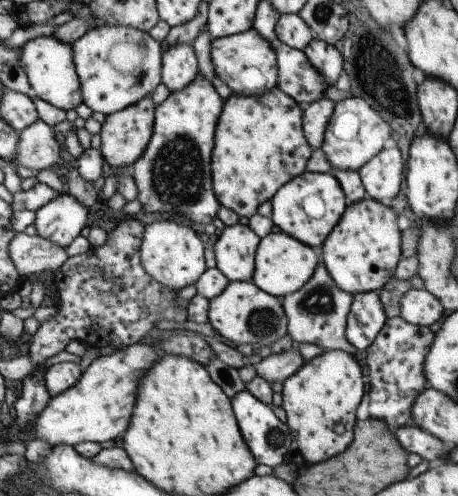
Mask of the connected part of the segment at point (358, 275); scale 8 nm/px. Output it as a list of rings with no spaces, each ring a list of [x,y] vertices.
[[[366,198],[346,207],[342,218],[323,242],[322,258],[333,281],[352,296],[356,293],[379,292],[394,276],[400,262],[402,233],[392,207]]]

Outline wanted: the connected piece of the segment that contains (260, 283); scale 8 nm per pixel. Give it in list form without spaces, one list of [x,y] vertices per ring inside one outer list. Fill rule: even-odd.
[[[269,232],[260,239],[257,251],[255,252],[255,267],[251,281],[260,290],[272,296],[286,296],[296,292],[306,284],[318,264],[318,256],[311,246],[300,242],[285,232]]]

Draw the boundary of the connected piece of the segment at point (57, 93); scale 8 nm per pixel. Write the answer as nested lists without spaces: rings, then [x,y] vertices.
[[[54,35],[41,36],[23,44],[20,52],[19,63],[38,97],[63,111],[72,110],[83,103],[80,79],[75,71],[71,44],[57,39]]]

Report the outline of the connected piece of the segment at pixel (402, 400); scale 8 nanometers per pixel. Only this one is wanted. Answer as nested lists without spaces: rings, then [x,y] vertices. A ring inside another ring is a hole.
[[[401,316],[391,318],[384,324],[374,342],[366,349],[366,362],[370,383],[370,417],[385,420],[394,432],[404,425],[413,425],[411,413],[414,401],[428,388],[424,372],[424,361],[433,345],[435,333],[430,327],[419,327]]]

